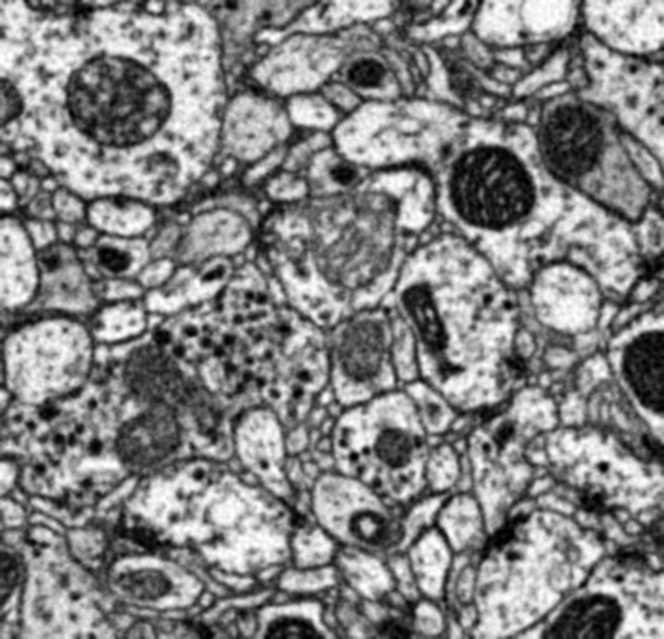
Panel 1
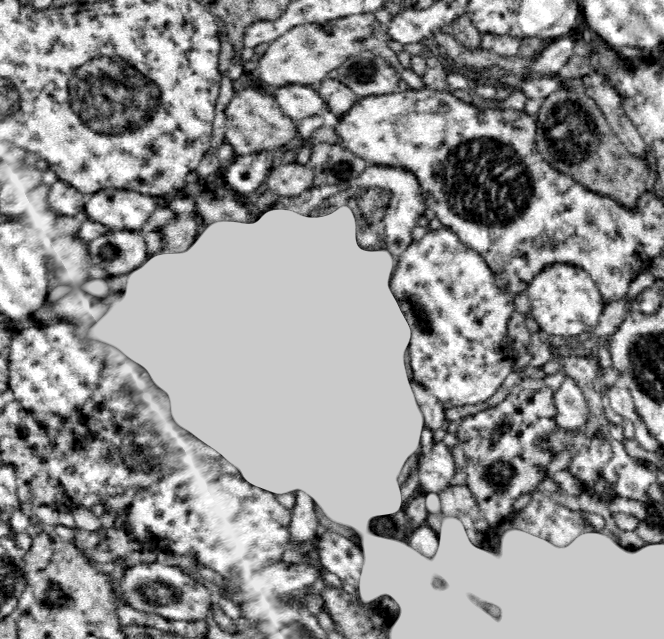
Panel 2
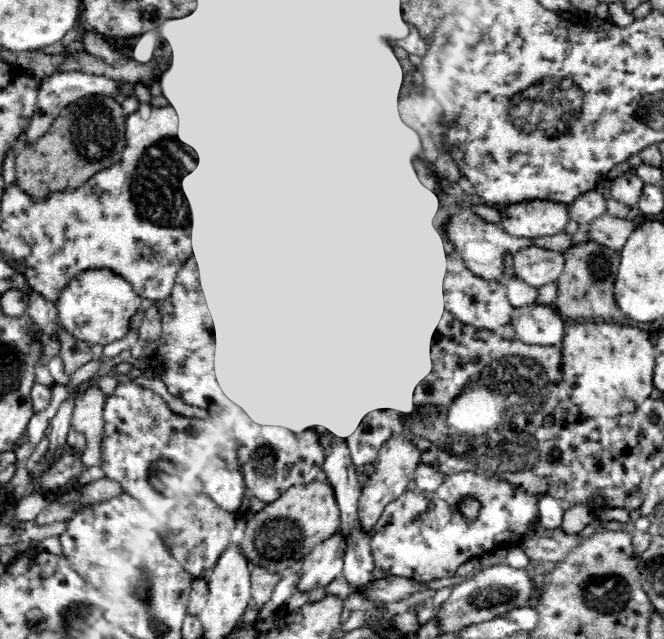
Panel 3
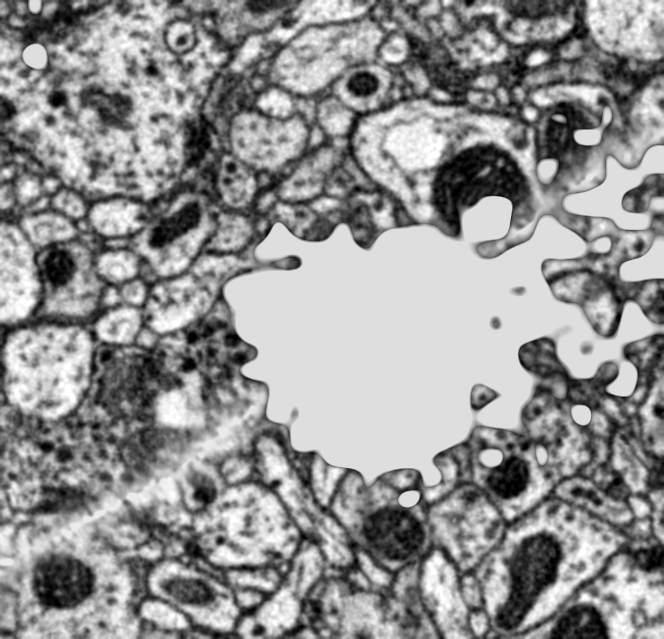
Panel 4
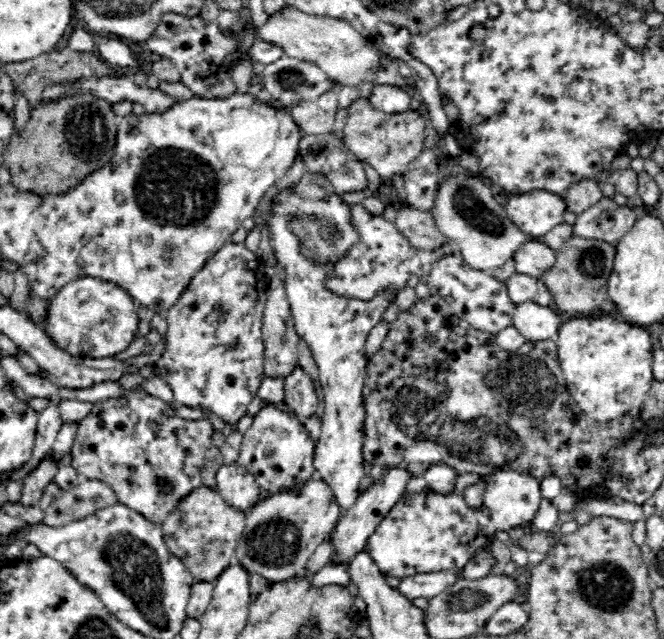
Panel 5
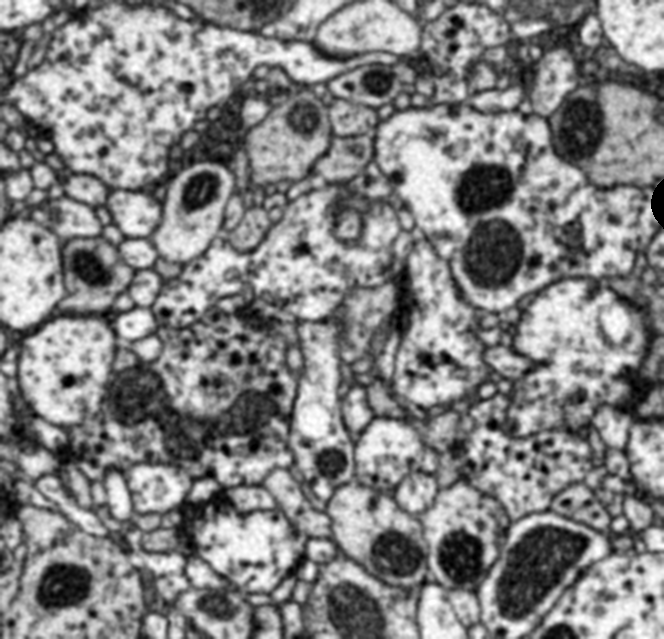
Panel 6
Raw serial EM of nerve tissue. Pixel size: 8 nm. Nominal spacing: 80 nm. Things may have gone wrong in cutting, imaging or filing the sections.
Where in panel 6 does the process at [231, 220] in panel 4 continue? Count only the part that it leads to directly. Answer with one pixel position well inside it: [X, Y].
[248, 236]

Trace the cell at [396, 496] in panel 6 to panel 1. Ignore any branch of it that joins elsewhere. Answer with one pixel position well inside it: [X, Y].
[443, 471]

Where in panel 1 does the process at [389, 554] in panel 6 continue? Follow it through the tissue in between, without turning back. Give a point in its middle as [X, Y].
[351, 512]

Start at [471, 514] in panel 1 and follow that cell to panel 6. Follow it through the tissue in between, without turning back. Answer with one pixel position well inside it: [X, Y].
[465, 530]

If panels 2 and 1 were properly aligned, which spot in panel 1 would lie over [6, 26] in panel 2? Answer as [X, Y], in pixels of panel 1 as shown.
[9, 32]

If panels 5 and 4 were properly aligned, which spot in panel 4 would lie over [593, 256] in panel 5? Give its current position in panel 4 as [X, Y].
[62, 261]

